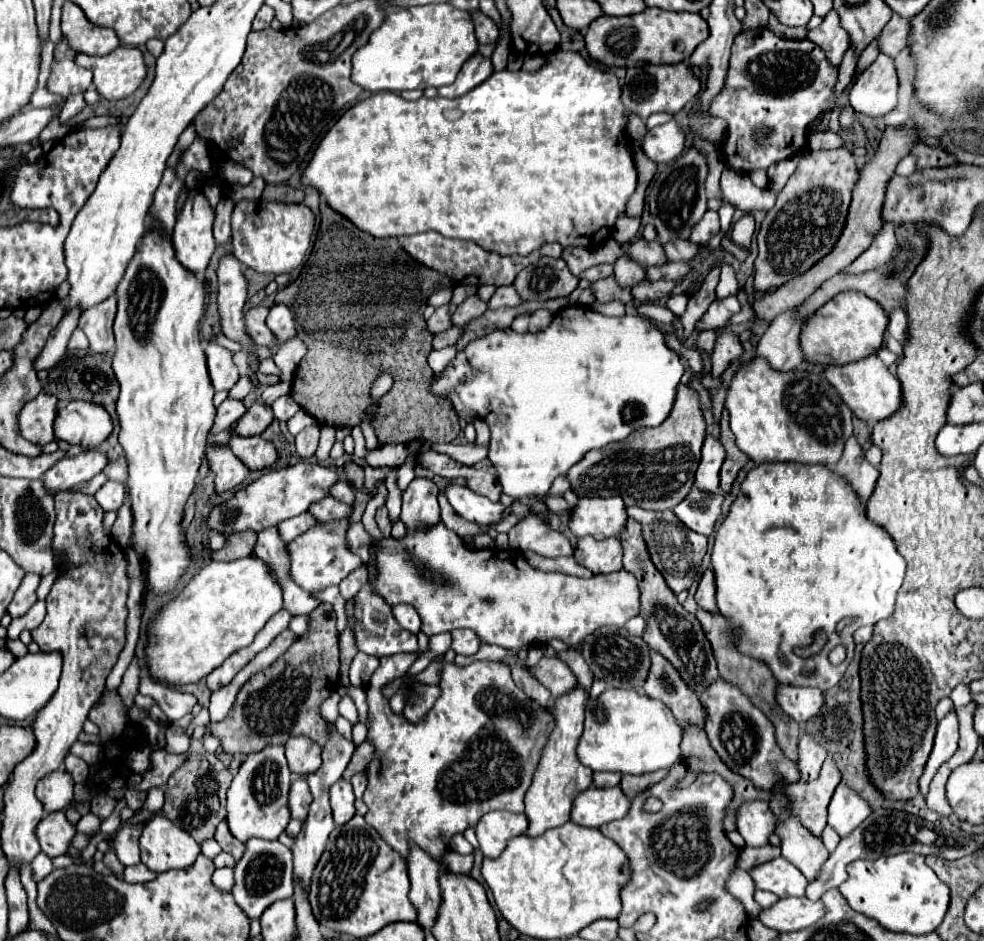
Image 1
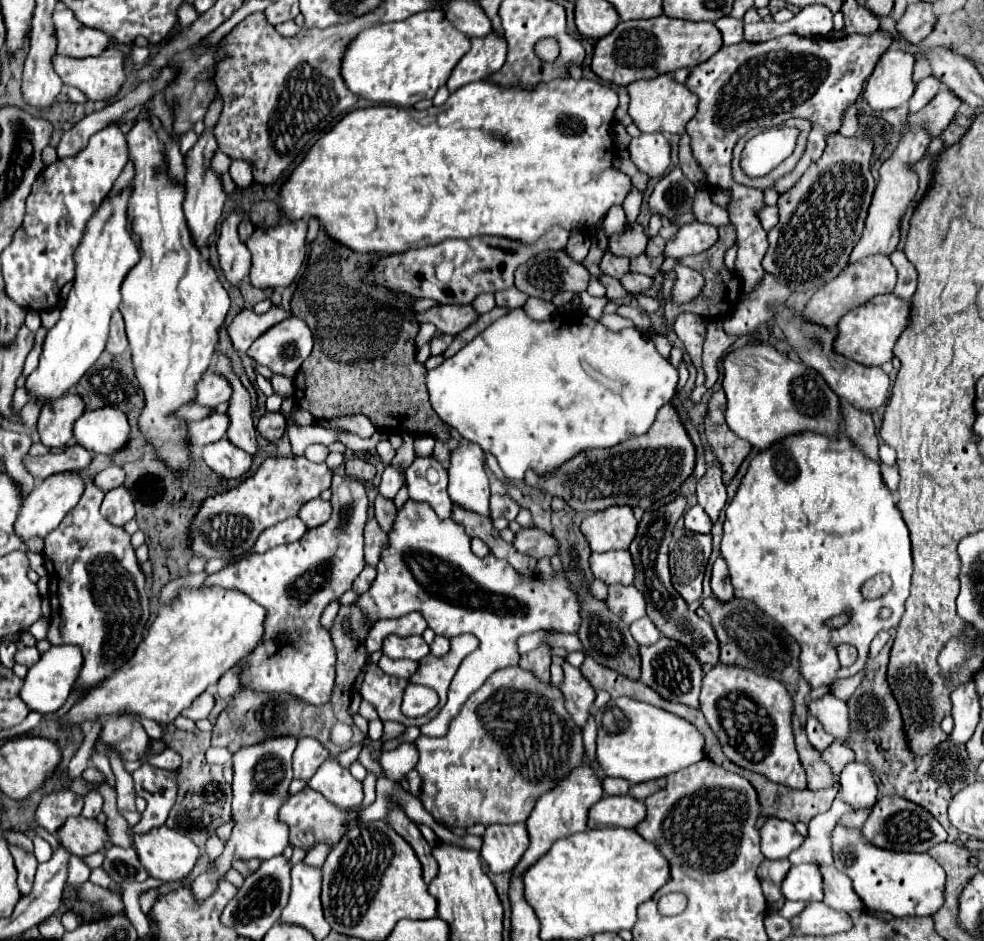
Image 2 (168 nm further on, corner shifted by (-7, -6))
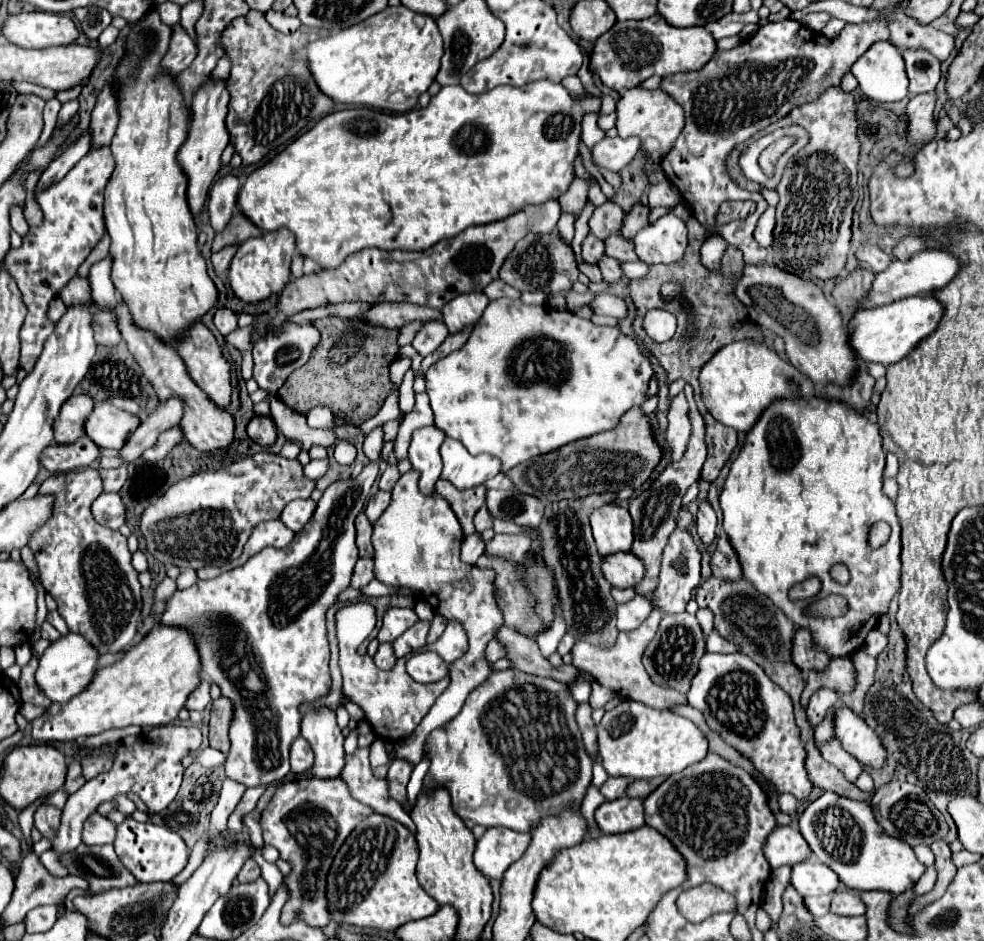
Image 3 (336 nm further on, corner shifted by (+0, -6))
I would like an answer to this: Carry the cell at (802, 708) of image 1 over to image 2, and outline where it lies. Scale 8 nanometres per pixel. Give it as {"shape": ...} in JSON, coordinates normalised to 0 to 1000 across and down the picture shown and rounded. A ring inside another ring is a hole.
{"shape":[[[838,739],[830,745],[822,743],[822,758],[828,760],[840,779],[845,779],[849,785],[861,787],[865,783],[865,766],[863,766],[863,753],[861,747],[851,743],[849,739]]]}

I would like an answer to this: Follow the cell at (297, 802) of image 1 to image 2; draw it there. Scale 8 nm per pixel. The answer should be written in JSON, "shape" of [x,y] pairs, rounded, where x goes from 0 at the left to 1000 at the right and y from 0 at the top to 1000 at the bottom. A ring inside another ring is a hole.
{"shape":[[[310,836],[286,855],[284,872],[292,875],[292,879],[294,879],[296,900],[306,900],[306,902],[314,904],[322,896],[330,896],[334,902],[338,902],[338,898],[342,898],[342,894],[347,894],[349,885],[353,885],[353,872],[355,872],[355,879],[361,877],[361,872],[365,870],[365,862],[367,862],[367,855],[363,855],[363,860],[355,860],[355,864],[351,864],[349,860],[342,860],[342,855],[334,855],[334,851],[330,851],[330,847],[326,847],[326,843]]]}

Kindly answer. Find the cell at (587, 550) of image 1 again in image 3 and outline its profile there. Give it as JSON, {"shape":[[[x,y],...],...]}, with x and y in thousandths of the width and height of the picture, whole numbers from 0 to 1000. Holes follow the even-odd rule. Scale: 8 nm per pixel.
{"shape":[[[622,588],[610,598],[614,615],[624,624],[644,624],[654,613],[654,600],[644,588]]]}

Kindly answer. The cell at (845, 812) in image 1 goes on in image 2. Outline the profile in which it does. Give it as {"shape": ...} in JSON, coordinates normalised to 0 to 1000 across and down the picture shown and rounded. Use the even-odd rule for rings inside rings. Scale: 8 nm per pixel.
{"shape":[[[865,809],[853,824],[855,847],[865,853],[869,860],[885,858],[891,849],[891,834],[887,830],[887,821],[879,811]]]}

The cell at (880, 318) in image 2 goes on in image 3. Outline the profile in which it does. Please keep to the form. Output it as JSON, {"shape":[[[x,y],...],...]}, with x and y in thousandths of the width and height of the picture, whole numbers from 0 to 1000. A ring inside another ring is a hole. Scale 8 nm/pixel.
{"shape":[[[927,313],[892,328],[876,328],[864,341],[864,369],[880,386],[907,388],[919,382],[939,358],[943,358],[957,337],[957,324],[945,313]]]}

